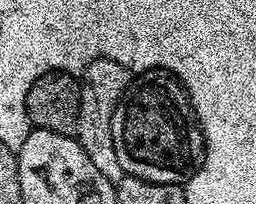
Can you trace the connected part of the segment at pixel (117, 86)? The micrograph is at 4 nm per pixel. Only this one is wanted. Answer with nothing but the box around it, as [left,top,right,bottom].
[75,58,130,184]

